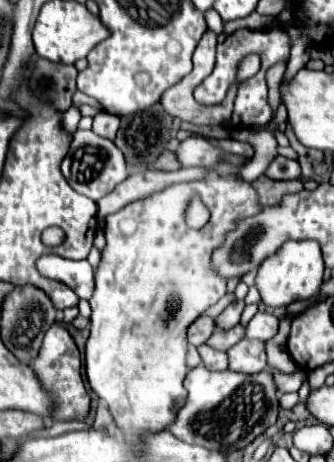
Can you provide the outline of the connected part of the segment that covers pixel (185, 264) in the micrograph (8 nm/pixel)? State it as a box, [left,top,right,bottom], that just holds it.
[84,160,262,444]

